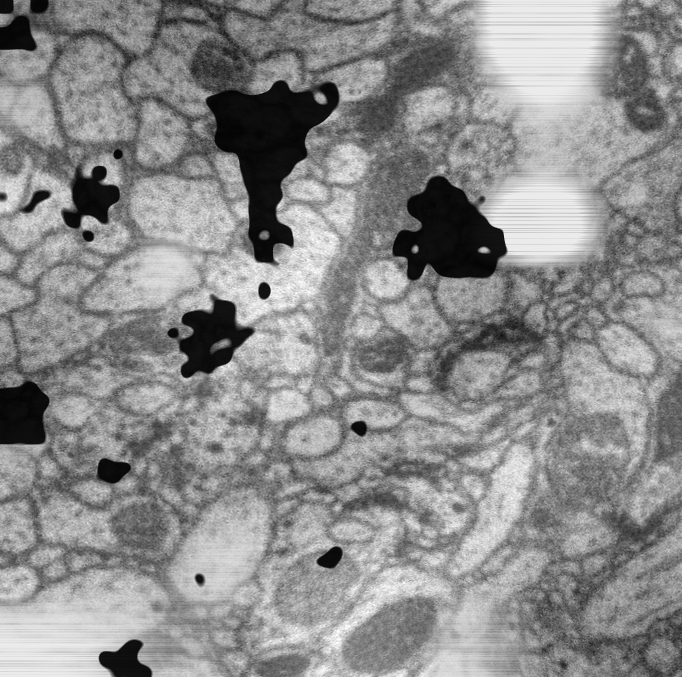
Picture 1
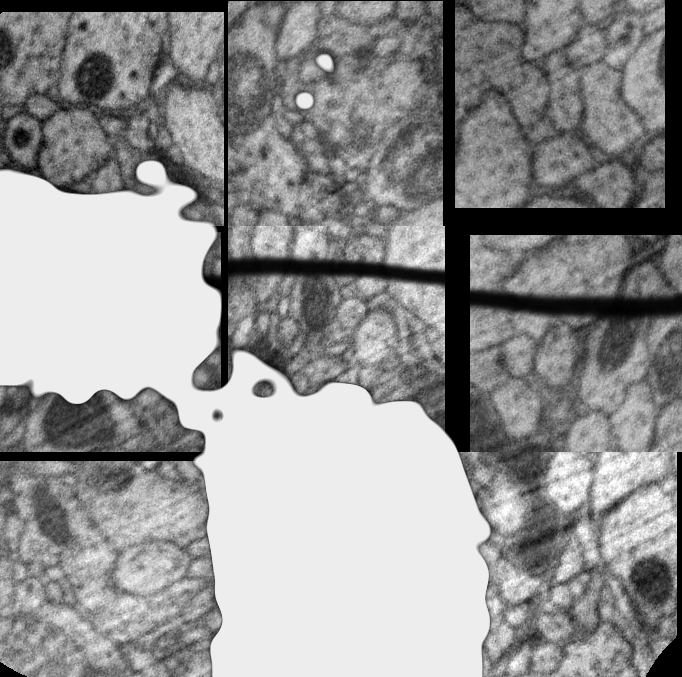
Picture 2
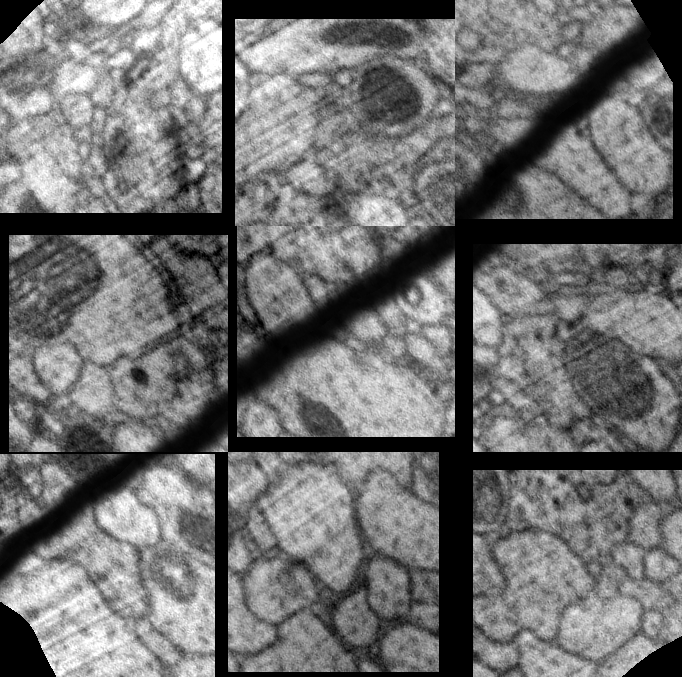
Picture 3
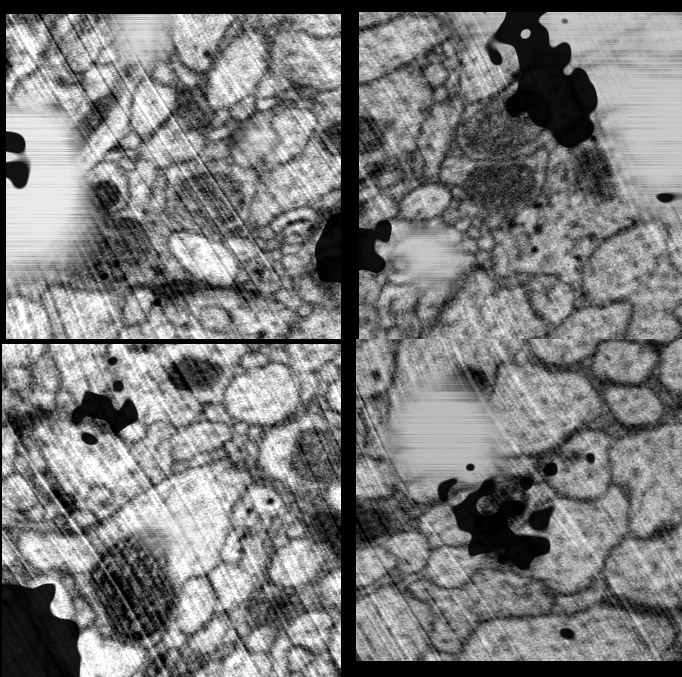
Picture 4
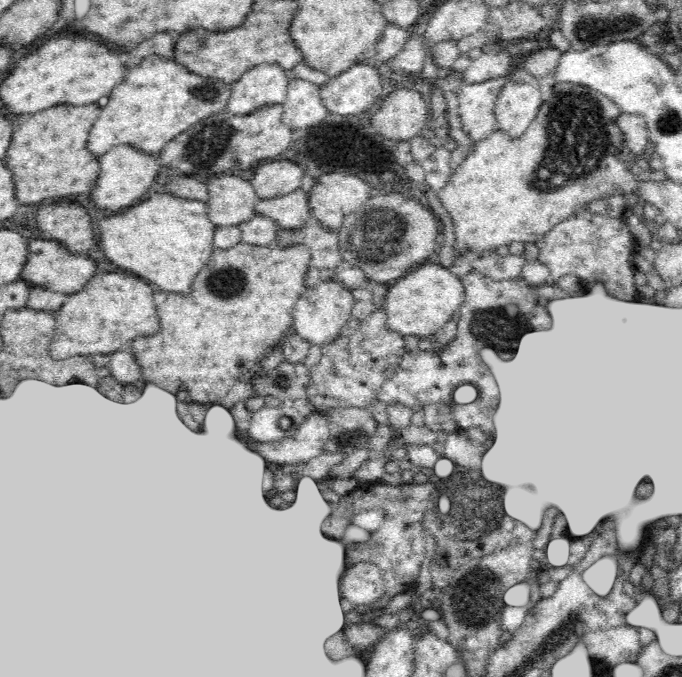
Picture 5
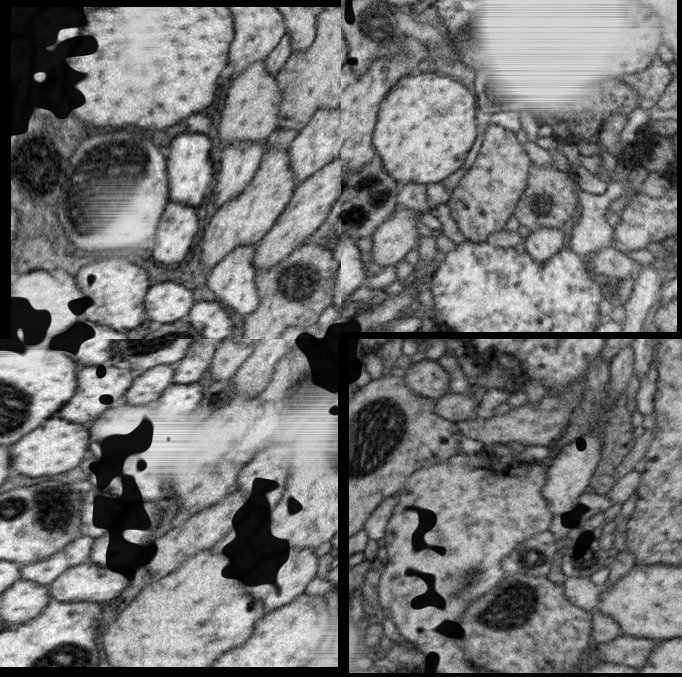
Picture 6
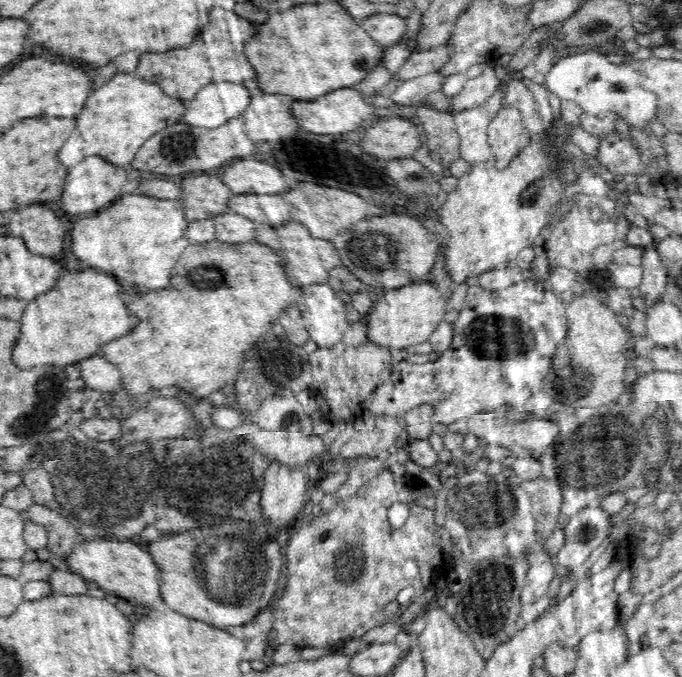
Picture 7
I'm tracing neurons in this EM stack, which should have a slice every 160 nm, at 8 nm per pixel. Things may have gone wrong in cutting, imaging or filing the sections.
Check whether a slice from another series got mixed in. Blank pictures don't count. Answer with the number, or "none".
6

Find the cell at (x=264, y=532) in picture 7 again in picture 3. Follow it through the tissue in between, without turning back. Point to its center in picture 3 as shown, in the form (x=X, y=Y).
(x=629, y=390)

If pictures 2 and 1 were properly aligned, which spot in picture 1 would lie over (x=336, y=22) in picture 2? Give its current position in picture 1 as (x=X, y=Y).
(x=50, y=465)

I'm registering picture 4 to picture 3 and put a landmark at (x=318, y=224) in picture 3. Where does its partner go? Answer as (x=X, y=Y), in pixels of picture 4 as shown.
(x=190, y=321)

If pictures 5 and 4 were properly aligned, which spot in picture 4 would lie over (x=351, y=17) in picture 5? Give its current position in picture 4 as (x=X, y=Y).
(x=373, y=625)

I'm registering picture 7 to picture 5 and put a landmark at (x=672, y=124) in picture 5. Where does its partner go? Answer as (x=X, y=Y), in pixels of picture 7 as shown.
(x=644, y=125)

